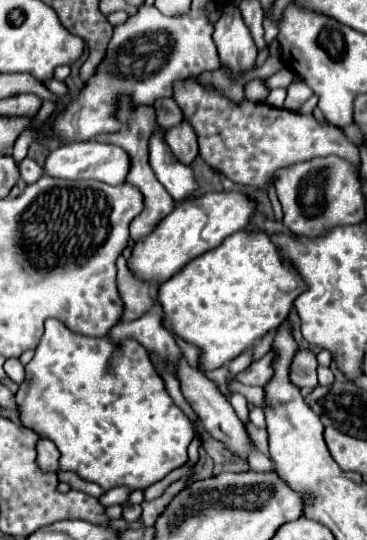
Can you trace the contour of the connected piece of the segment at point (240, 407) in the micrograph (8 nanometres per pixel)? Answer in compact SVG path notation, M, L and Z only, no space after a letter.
M231 394L229 396L229 402L231 402L231 406L233 406L233 410L235 410L235 414L239 416L239 420L245 424L245 428L247 428L247 424L249 424L249 410L247 410L247 400L245 400L245 396L243 394Z

